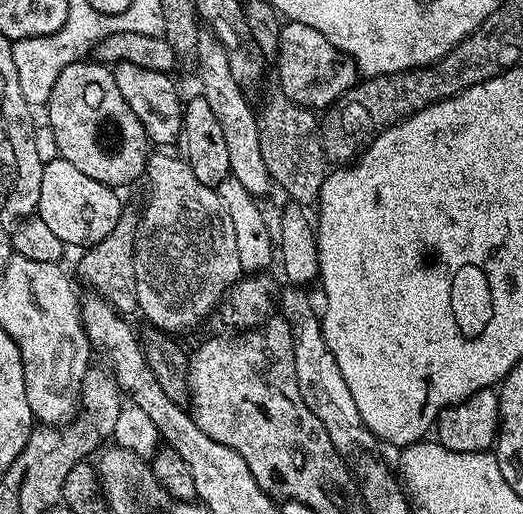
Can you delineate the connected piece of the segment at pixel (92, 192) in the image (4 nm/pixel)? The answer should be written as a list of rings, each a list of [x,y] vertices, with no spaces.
[[[57,157],[45,163],[42,169],[42,193],[38,193],[36,211],[38,218],[46,221],[46,225],[69,248],[87,249],[102,241],[114,225],[118,225],[122,214],[120,199],[115,190],[102,181],[94,181],[94,177],[86,177],[70,161]]]

